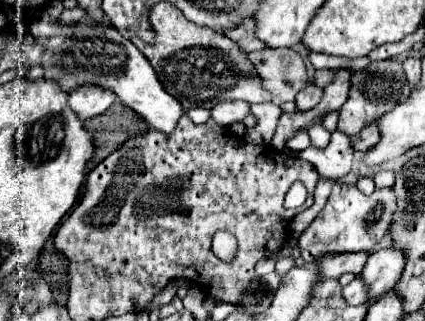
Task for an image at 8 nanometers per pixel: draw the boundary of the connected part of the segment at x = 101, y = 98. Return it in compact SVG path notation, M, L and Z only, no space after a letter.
M78 85L70 91L70 107L84 121L96 115L102 115L116 101L116 93L102 89L98 85Z

